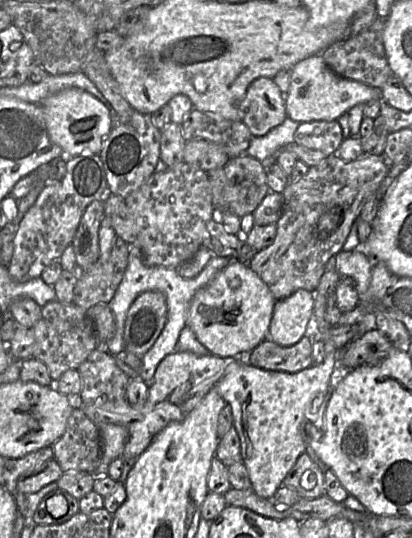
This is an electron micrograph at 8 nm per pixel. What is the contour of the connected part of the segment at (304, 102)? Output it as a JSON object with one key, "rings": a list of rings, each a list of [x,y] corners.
{"rings":[[[321,55],[311,56],[291,69],[291,85],[285,95],[287,117],[298,122],[337,121],[343,114],[358,104],[381,99],[378,88],[336,75]]]}

